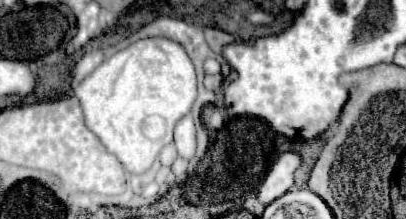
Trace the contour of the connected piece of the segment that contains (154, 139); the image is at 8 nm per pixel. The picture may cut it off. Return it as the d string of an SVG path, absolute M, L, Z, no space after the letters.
M165 37L141 39L105 59L71 93L79 99L87 127L119 157L129 173L147 171L159 151L173 141L177 121L191 111L197 77L185 49Z

